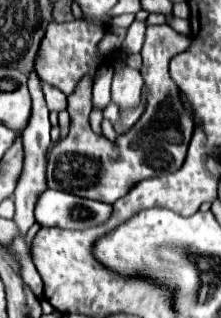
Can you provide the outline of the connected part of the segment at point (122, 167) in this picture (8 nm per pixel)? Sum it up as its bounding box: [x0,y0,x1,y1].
[47,25,193,203]

